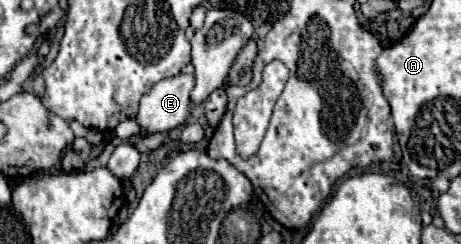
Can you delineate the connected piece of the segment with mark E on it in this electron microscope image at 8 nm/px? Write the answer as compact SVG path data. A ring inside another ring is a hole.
M177 74L173 78L161 80L155 84L155 88L151 88L147 96L143 96L137 112L137 122L151 134L181 126L193 110L193 86L193 74Z

